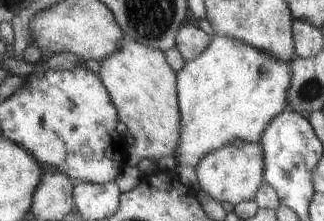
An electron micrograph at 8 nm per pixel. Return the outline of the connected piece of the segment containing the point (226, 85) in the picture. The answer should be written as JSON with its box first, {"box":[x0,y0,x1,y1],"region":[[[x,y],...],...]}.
{"box":[176,36,292,189],"region":[[[213,36],[212,45],[199,59],[190,61],[182,72],[178,72],[178,100],[180,103],[182,132],[176,170],[186,184],[200,189],[197,166],[203,158],[235,141],[242,144],[261,144],[265,131],[272,121],[290,109],[288,91],[292,86],[290,63],[279,61],[271,54],[252,45],[230,37]]]}

